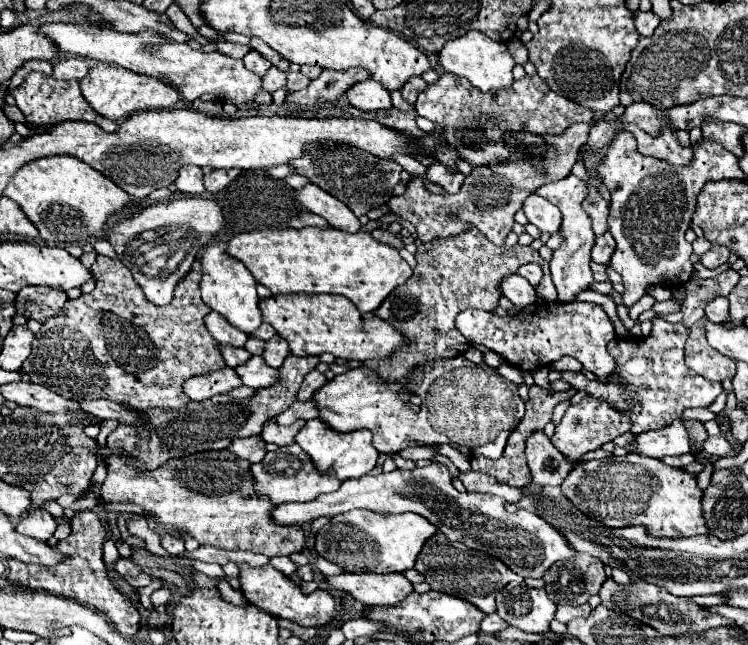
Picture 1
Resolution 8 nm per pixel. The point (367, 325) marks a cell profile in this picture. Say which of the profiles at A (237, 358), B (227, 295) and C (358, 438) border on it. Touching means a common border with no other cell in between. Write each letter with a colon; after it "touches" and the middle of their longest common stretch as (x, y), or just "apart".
A: apart
B: touches (259, 310)
C: apart

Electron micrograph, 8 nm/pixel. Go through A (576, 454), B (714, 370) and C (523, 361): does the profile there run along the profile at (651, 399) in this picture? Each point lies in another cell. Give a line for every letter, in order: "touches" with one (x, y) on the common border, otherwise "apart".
A: touches (614, 407)
B: touches (691, 368)
C: touches (613, 373)

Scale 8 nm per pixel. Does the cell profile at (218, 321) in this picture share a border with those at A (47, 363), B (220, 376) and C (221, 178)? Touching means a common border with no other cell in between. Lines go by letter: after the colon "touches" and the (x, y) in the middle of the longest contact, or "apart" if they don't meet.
A: touches (207, 328)
B: apart
C: apart

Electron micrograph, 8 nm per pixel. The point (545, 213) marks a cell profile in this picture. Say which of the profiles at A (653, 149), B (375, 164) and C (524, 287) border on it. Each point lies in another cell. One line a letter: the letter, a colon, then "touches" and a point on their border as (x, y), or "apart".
A: apart
B: apart
C: apart

